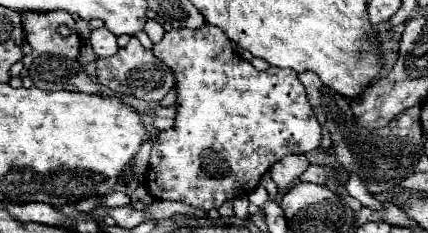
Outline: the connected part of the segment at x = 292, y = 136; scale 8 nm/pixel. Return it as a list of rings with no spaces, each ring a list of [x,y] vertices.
[[[204,24],[202,28],[196,28],[196,30],[186,30],[186,28],[180,28],[180,32],[178,30],[170,30],[164,36],[164,42],[160,42],[160,44],[156,44],[152,48],[154,54],[158,54],[158,48],[162,48],[162,44],[164,44],[164,58],[162,60],[164,60],[166,66],[172,68],[172,72],[176,76],[176,86],[178,86],[176,106],[178,106],[178,114],[176,114],[176,120],[174,120],[174,128],[164,130],[164,132],[158,134],[158,140],[156,140],[156,144],[152,148],[152,154],[150,154],[150,166],[148,166],[148,172],[146,172],[146,188],[148,188],[148,192],[154,198],[158,198],[158,200],[178,200],[178,202],[186,202],[186,204],[190,204],[190,206],[194,206],[198,210],[220,208],[222,202],[226,202],[226,200],[232,200],[232,198],[240,198],[244,194],[250,194],[258,186],[262,174],[274,162],[278,162],[282,156],[286,156],[286,154],[306,154],[306,152],[316,150],[320,146],[320,138],[322,138],[320,132],[322,132],[322,128],[320,128],[318,120],[314,118],[312,106],[306,100],[306,90],[300,84],[298,74],[294,70],[290,70],[290,68],[270,68],[270,70],[258,72],[250,62],[244,62],[232,50],[228,36],[220,28],[216,28],[212,24]]]

